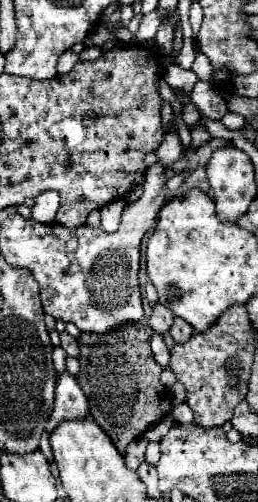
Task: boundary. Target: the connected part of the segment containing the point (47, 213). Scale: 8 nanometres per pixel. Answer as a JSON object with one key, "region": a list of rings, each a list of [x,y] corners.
{"region":[[[48,191],[44,195],[38,195],[34,201],[36,201],[36,205],[32,207],[32,219],[38,223],[52,223],[56,219],[58,201],[60,201],[56,191]]]}

